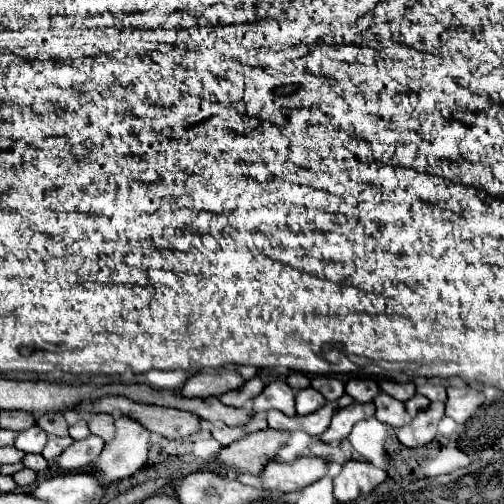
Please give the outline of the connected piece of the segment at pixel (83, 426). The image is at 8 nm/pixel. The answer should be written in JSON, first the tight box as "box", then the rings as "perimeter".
{"box":[69,419,91,439],"perimeter":[[[79,419],[75,425],[71,425],[71,427],[69,427],[69,435],[71,435],[73,439],[85,439],[85,437],[89,437],[91,431],[89,431],[85,419]]]}

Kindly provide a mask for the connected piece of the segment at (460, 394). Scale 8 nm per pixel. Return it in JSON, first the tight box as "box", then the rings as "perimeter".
{"box":[445,387,485,423],"perimeter":[[[447,387],[447,407],[445,413],[457,423],[465,423],[479,405],[483,405],[485,395],[473,387]]]}

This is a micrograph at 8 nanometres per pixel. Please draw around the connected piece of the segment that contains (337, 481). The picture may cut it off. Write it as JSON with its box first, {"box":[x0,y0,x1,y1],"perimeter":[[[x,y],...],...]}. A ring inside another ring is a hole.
{"box":[333,461,387,503],"perimeter":[[[345,461],[341,473],[333,479],[335,499],[341,503],[353,501],[363,493],[369,493],[387,479],[387,471],[375,467],[369,461]]]}

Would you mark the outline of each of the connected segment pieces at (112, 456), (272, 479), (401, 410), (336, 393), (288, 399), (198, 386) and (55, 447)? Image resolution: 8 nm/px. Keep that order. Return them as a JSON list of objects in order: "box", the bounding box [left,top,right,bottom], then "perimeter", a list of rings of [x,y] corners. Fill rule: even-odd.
[{"box":[91,417,149,483],"perimeter":[[[129,417],[115,421],[115,439],[91,463],[91,471],[105,483],[131,477],[147,461],[149,431]]]},{"box":[261,457,325,493],"perimeter":[[[275,457],[261,471],[263,489],[277,489],[283,493],[299,491],[325,477],[325,467],[325,461],[319,457],[299,457],[289,463]]]},{"box":[373,393,407,427],"perimeter":[[[379,393],[375,399],[373,399],[375,407],[377,407],[377,413],[375,417],[385,423],[385,425],[391,425],[391,427],[403,427],[405,421],[407,421],[407,413],[405,413],[405,405],[397,399],[393,399],[391,395],[387,393]]]},{"box":[311,377,345,401],"perimeter":[[[313,377],[311,387],[317,389],[327,401],[335,401],[341,395],[345,395],[345,385],[337,377]]]},{"box":[253,381,295,417],"perimeter":[[[271,381],[261,395],[253,399],[253,411],[255,413],[267,413],[271,409],[277,409],[289,417],[295,417],[295,391],[285,381]]]},{"box":[181,369,245,397],"perimeter":[[[219,369],[215,375],[197,373],[189,377],[185,387],[181,389],[183,397],[219,397],[231,389],[239,389],[245,383],[245,379],[239,375],[237,369]]]},{"box":[41,435,73,463],"perimeter":[[[49,435],[49,441],[45,445],[45,449],[41,451],[43,457],[51,463],[57,455],[61,455],[69,445],[73,443],[73,439],[67,435],[67,437],[57,437],[57,435]]]}]

